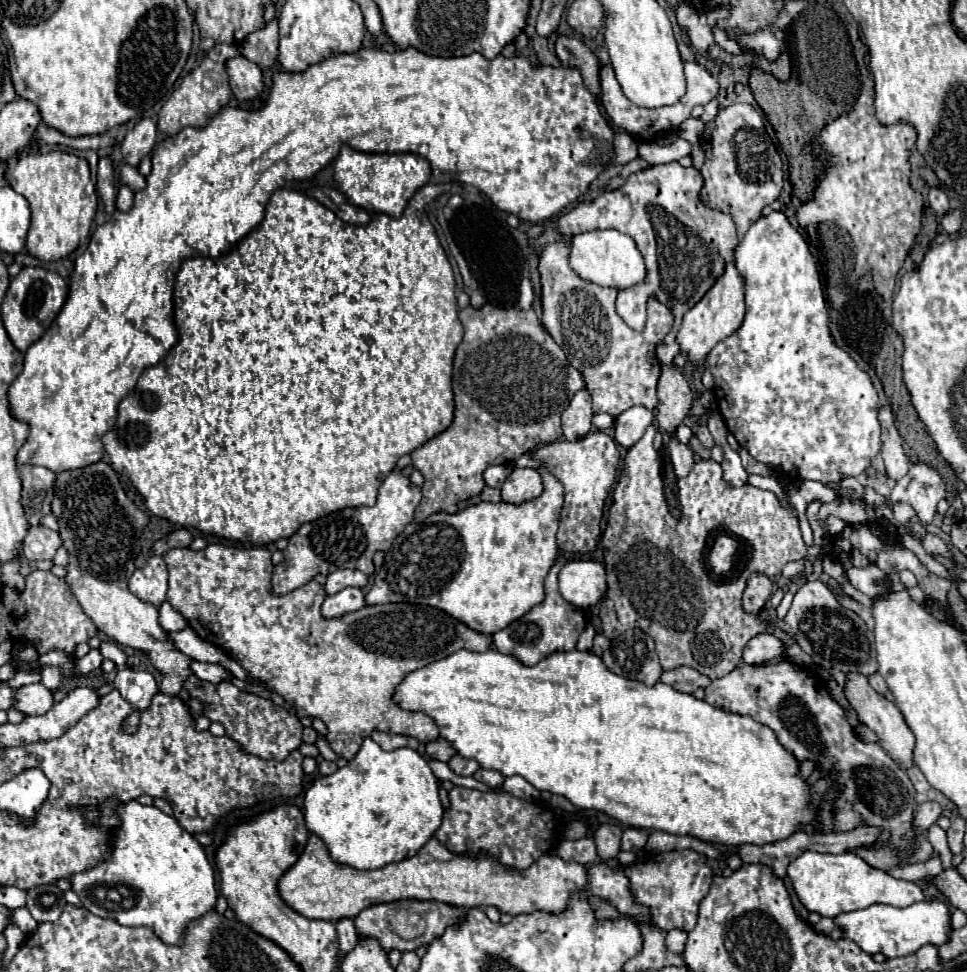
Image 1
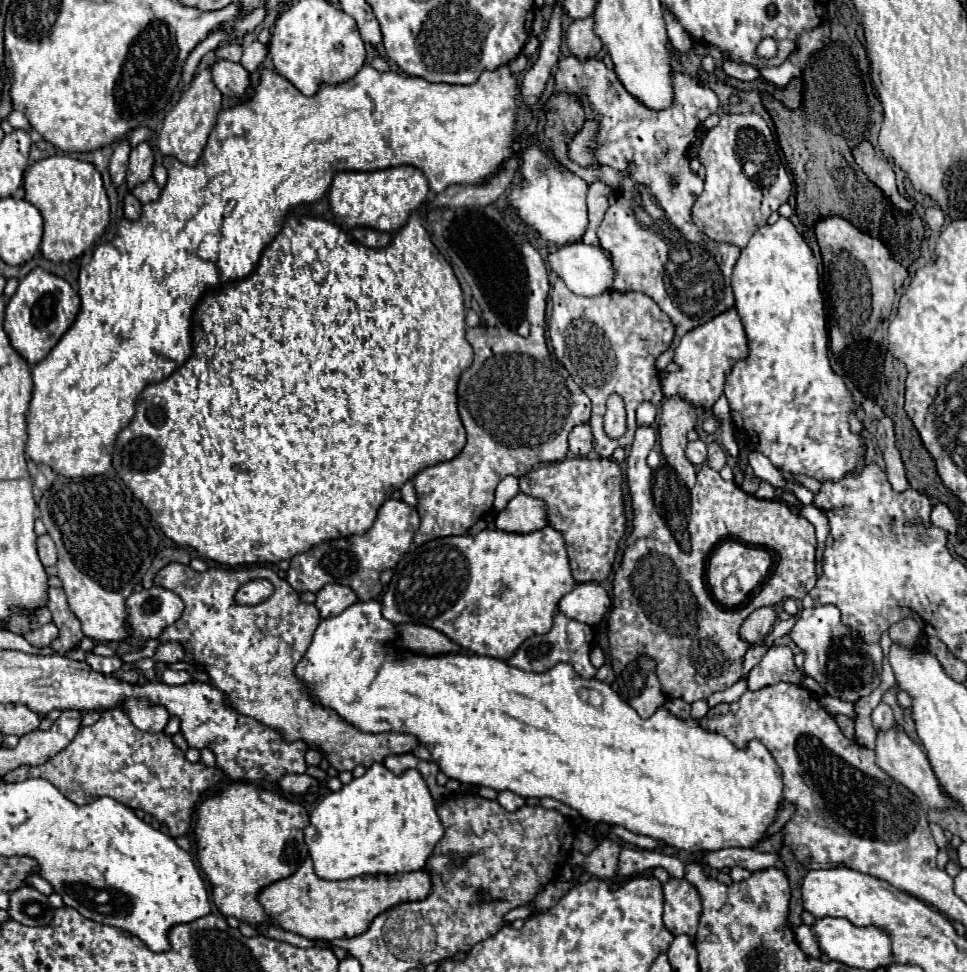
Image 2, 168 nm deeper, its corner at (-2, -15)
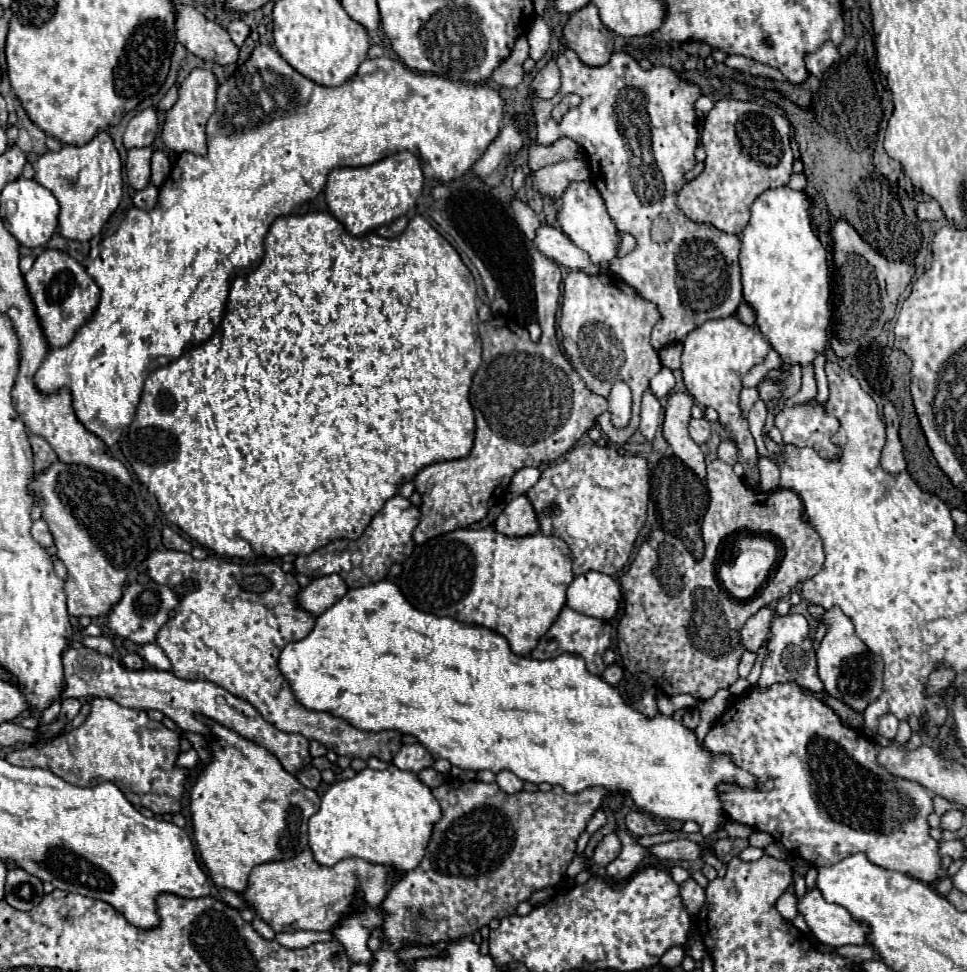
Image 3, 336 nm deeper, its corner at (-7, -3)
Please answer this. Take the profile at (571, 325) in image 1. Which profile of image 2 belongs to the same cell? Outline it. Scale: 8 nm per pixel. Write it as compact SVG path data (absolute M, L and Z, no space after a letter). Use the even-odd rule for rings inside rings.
M556 279L552 287L552 315L550 315L550 325L548 325L548 337L554 347L554 355L558 361L566 367L570 377L582 387L582 391L590 397L592 401L592 435L594 435L594 449L600 457L612 457L612 451L616 447L630 447L636 431L636 407L644 401L652 405L660 405L662 401L662 385L660 385L660 375L656 369L656 359L660 353L664 353L674 337L674 325L670 317L646 295L640 293L620 293L620 291L606 291L604 295L598 297L578 297L574 295L562 279ZM618 393L624 399L626 405L626 415L628 415L628 427L626 433L618 439L612 439L606 435L602 423L604 423L604 411L606 411L606 399Z

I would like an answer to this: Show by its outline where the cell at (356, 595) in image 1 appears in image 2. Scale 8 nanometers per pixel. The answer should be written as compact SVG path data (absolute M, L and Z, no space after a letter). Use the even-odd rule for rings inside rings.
M360 601L350 605L346 611L334 617L326 617L320 621L318 629L314 631L312 643L302 657L302 661L296 667L296 675L306 681L310 687L316 703L322 703L324 707L336 709L340 717L344 717L354 727L366 731L366 733L382 733L382 731L396 731L396 733L410 733L416 735L420 743L428 747L434 761L438 763L440 771L460 783L470 785L484 785L492 787L496 791L512 791L520 797L552 797L572 809L576 809L584 819L592 823L610 823L610 825L622 825L632 833L652 837L656 841L662 841L670 847L684 849L688 853L708 853L708 851L720 851L726 847L754 847L764 837L768 837L770 825L776 821L778 807L782 803L782 769L770 755L770 751L760 741L750 741L744 749L736 747L730 739L726 739L720 733L708 731L700 727L696 719L680 719L672 715L666 707L658 707L656 713L648 719L642 719L626 701L618 697L618 693L604 681L584 679L580 677L572 665L558 663L546 673L528 673L518 667L510 667L502 659L494 657L482 657L482 655L438 655L438 657L422 657L422 655L396 655L396 651L390 647L392 639L396 637L396 629L390 621L386 621L380 613L378 601Z

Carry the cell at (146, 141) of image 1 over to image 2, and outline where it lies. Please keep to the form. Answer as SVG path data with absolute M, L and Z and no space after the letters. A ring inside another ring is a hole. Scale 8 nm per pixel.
M148 141L140 143L138 147L132 149L130 161L128 161L128 171L126 171L126 183L132 189L138 183L144 183L152 177L152 165L154 165L154 153Z

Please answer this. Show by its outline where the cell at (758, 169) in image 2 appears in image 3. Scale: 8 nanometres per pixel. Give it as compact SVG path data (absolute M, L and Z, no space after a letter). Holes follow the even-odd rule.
M721 99L709 111L701 131L701 145L707 153L705 169L679 191L679 211L695 223L707 223L725 233L739 235L749 223L753 199L767 189L789 183L793 151L789 143L791 125L777 111L755 101Z

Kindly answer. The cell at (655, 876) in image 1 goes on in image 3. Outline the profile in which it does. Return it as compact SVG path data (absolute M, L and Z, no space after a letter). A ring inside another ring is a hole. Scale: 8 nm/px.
M689 879L689 881L685 881L681 885L681 897L683 897L683 903L685 903L685 907L687 907L687 911L689 911L691 917L705 903L705 891L703 891L703 887L699 887L693 879Z

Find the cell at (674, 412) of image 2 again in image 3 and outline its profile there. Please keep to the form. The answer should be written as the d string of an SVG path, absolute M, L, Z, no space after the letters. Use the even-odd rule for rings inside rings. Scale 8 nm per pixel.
M671 393L665 405L665 421L663 421L663 437L671 445L673 453L691 467L699 479L707 477L705 457L699 445L691 439L687 425L691 419L693 397L687 393Z

